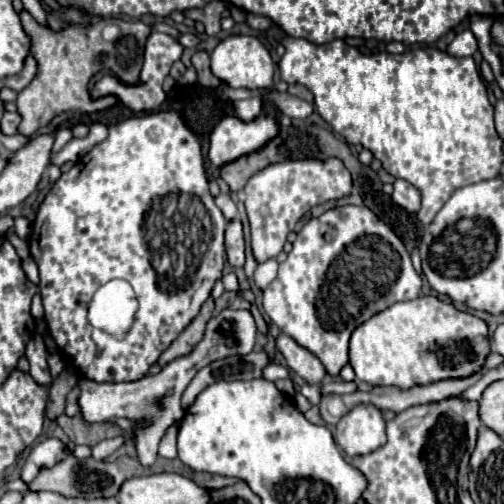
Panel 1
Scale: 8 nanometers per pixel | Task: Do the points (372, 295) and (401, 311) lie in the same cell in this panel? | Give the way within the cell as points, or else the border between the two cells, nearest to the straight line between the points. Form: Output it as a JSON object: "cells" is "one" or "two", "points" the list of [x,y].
{"cells":"two","points":[[349,363],[350,336],[362,322],[369,320],[378,312],[383,312],[388,306],[392,306],[396,302],[415,300],[422,294]]}

